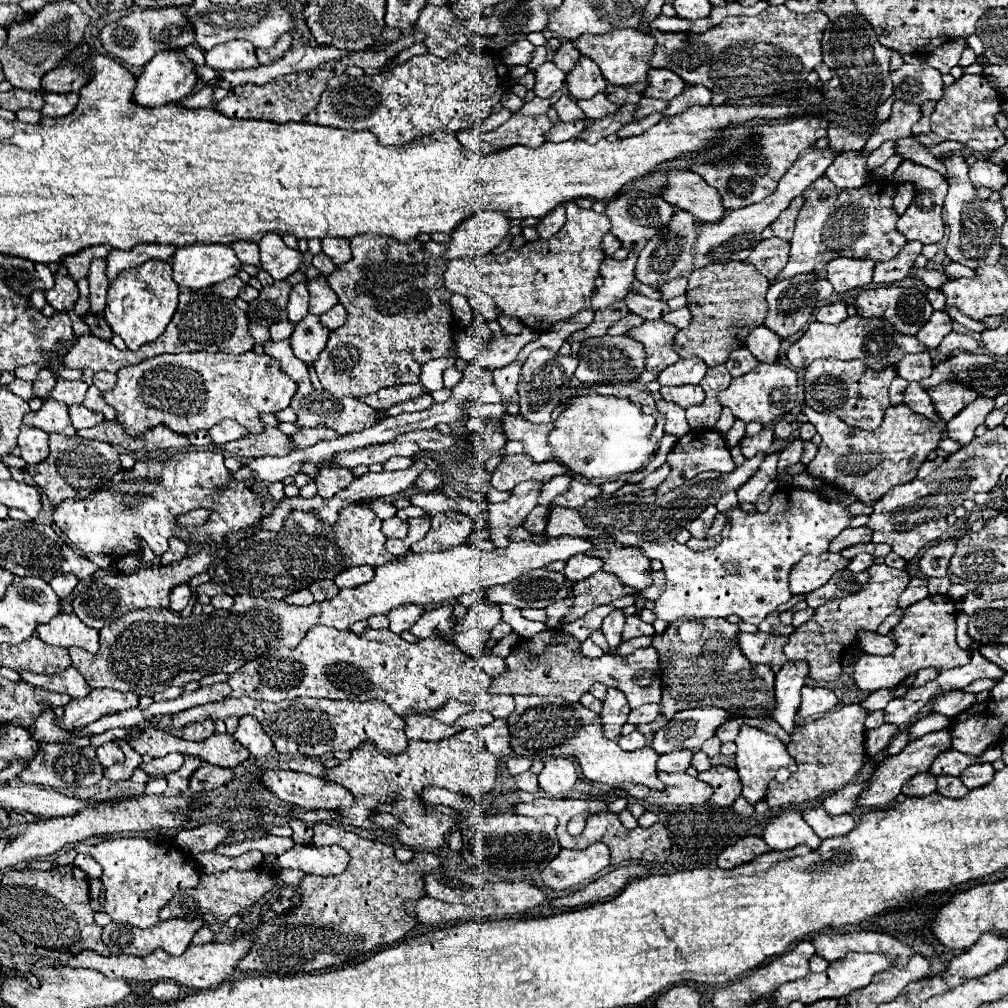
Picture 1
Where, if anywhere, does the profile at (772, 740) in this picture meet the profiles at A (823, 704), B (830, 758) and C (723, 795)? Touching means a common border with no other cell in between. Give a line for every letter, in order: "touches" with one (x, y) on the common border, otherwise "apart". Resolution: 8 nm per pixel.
A: apart
B: touches (792, 758)
C: touches (739, 780)

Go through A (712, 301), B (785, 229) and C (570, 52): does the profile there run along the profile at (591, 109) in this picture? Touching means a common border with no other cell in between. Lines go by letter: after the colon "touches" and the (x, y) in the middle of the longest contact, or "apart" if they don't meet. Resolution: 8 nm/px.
A: apart
B: apart
C: apart

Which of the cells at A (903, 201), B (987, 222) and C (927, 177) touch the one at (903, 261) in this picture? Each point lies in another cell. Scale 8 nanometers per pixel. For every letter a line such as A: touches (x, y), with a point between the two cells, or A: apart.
A: apart
B: apart
C: touches (915, 240)

